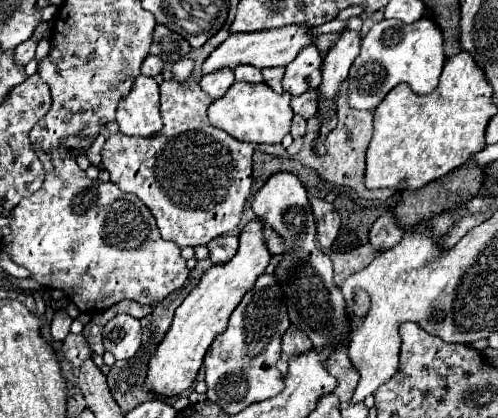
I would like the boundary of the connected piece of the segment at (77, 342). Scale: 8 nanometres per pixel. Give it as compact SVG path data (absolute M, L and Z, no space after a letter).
M70 333L62 343L62 353L74 367L80 367L82 361L92 357L92 349L90 349L84 333L80 333L80 335Z

